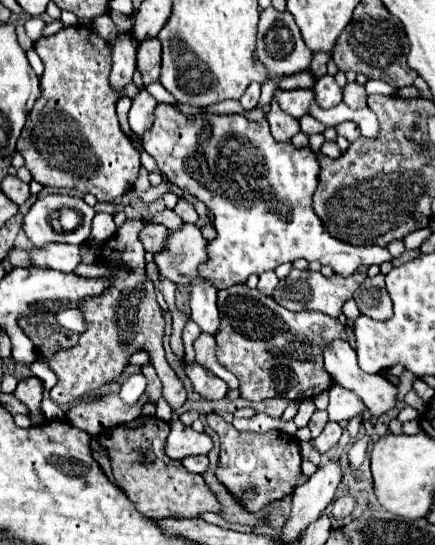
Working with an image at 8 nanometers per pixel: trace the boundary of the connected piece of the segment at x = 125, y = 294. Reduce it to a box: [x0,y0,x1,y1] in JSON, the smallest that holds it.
[43,219,187,411]

